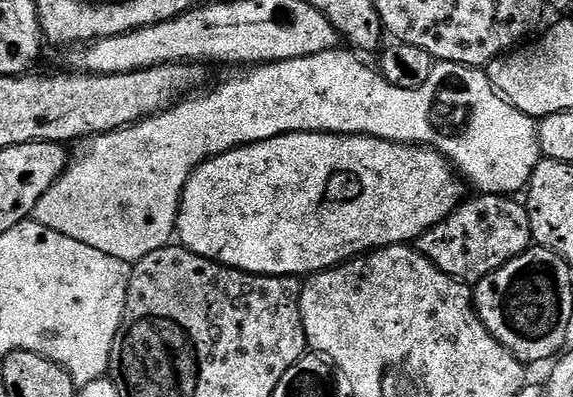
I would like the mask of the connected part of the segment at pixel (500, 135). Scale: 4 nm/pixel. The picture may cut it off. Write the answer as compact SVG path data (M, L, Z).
M336 47L329 51L321 51L321 55L309 55L301 59L289 59L261 65L244 72L247 73L244 77L231 77L228 81L221 82L220 85L213 86L214 84L212 84L202 91L196 91L184 97L183 100L175 102L170 109L164 109L163 112L155 113L143 121L127 125L123 129L114 129L108 133L97 133L94 137L88 137L74 146L75 153L73 149L73 156L70 158L67 170L56 179L53 187L49 187L49 191L45 191L45 195L41 195L33 214L33 220L41 223L41 227L49 227L49 231L58 231L60 235L66 235L69 239L77 239L77 243L85 243L87 246L95 248L96 251L102 251L105 255L113 255L113 259L121 259L128 263L140 261L145 259L145 255L149 255L149 251L161 251L161 247L172 244L177 233L175 220L179 218L179 204L183 198L183 188L198 165L202 165L211 157L228 153L230 149L239 149L243 145L252 145L258 141L273 139L286 133L344 133L345 135L380 137L386 141L400 141L403 145L425 145L429 149L436 149L442 157L446 157L457 170L458 176L470 188L472 185L480 194L519 195L526 190L533 171L541 160L536 118L517 111L517 107L513 107L504 97L499 96L489 83L487 74L482 68L440 61L429 75L429 79L425 79L425 83L421 83L421 87L398 89L393 87L393 83L386 81L382 73L376 71L372 66L371 70L365 62L358 61L358 59L363 60L346 48Z

